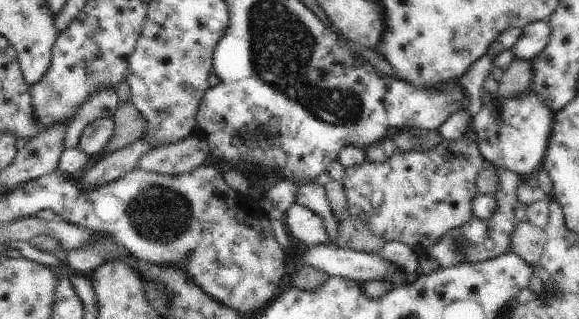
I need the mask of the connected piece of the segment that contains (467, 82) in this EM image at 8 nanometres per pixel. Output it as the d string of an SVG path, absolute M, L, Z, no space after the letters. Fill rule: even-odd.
M486 54L484 57L480 57L480 59L478 59L476 63L472 63L472 67L460 77L459 83L466 92L467 98L470 99L470 103L466 108L471 120L474 118L474 115L480 111L480 107L482 107L482 85L486 77L491 75L492 69L494 69L493 62L495 59L496 55Z

